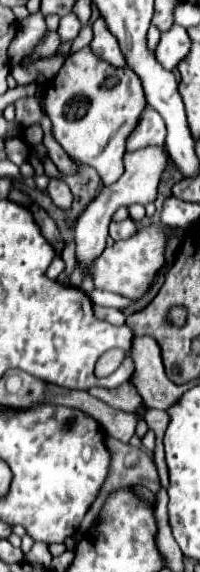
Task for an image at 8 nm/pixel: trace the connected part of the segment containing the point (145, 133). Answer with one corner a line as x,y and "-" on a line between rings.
148,108
144,112
142,122
134,130
134,134
128,138
126,150
140,150
140,148
146,148
146,146
164,146
164,138
166,138
164,120
160,118
160,114
156,110

